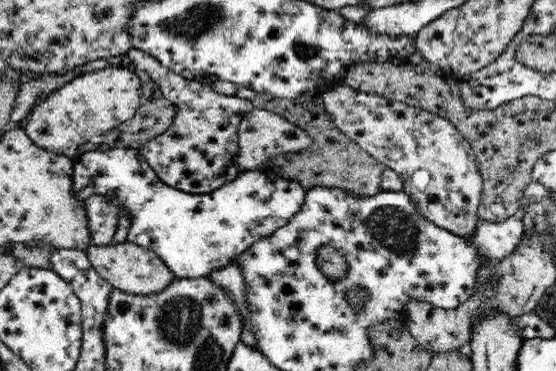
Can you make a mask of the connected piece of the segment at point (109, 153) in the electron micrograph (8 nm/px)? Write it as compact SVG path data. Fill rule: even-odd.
M95 149L87 151L77 155L73 158L74 161L74 184L73 189L75 193L81 197L81 199L88 199L95 195L101 195L107 197L111 204L118 208L118 212L126 206L130 212L132 221L130 223L130 231L128 232L127 241L135 243L136 245L142 246L143 248L154 251L155 254L159 256L159 259L163 260L165 263L177 276L177 278L199 278L211 276L219 270L223 270L227 265L230 265L231 262L238 260L241 254L245 253L251 245L254 245L255 242L261 240L262 238L268 237L270 234L273 234L281 226L285 226L287 222L301 210L303 202L305 202L306 191L300 182L295 181L294 179L285 179L282 176L275 175L269 171L267 167L253 169L243 169L239 172L234 179L229 180L227 183L224 183L223 186L219 186L217 190L213 190L211 194L191 194L190 192L179 190L178 187L167 186L163 182L156 172L150 167L145 165L145 158L138 155L136 152L127 152L127 151L114 151L112 149L102 150Z

